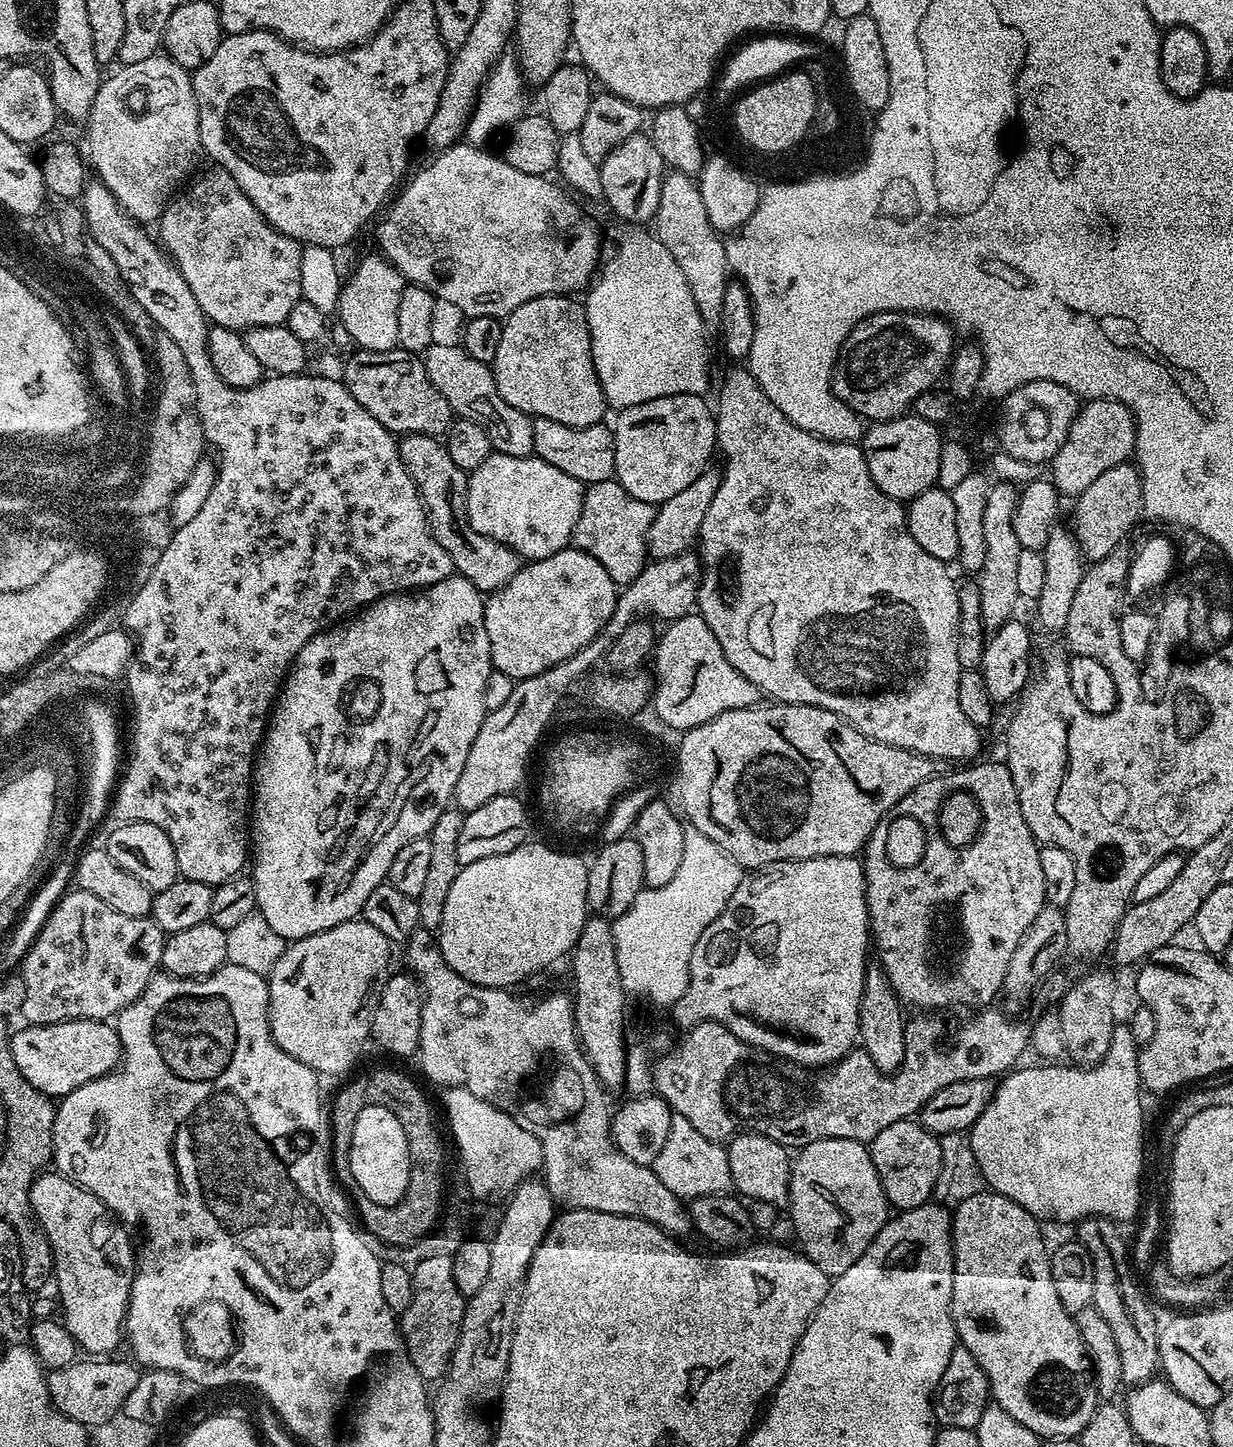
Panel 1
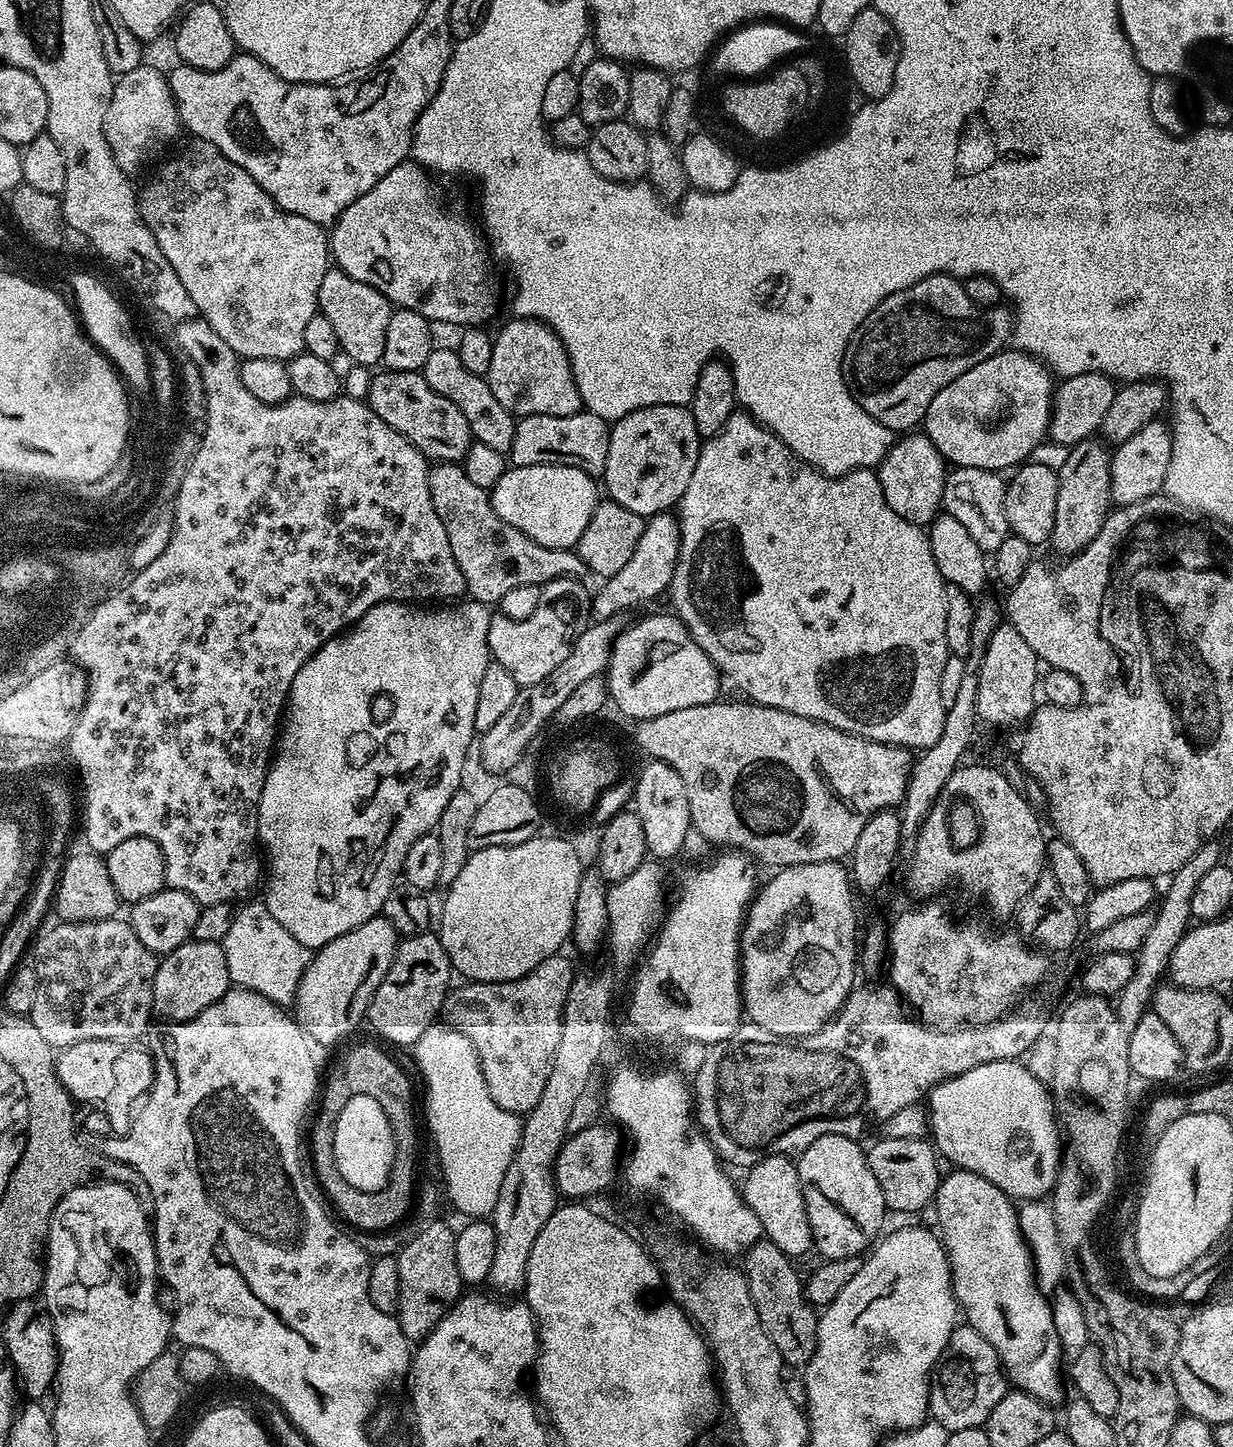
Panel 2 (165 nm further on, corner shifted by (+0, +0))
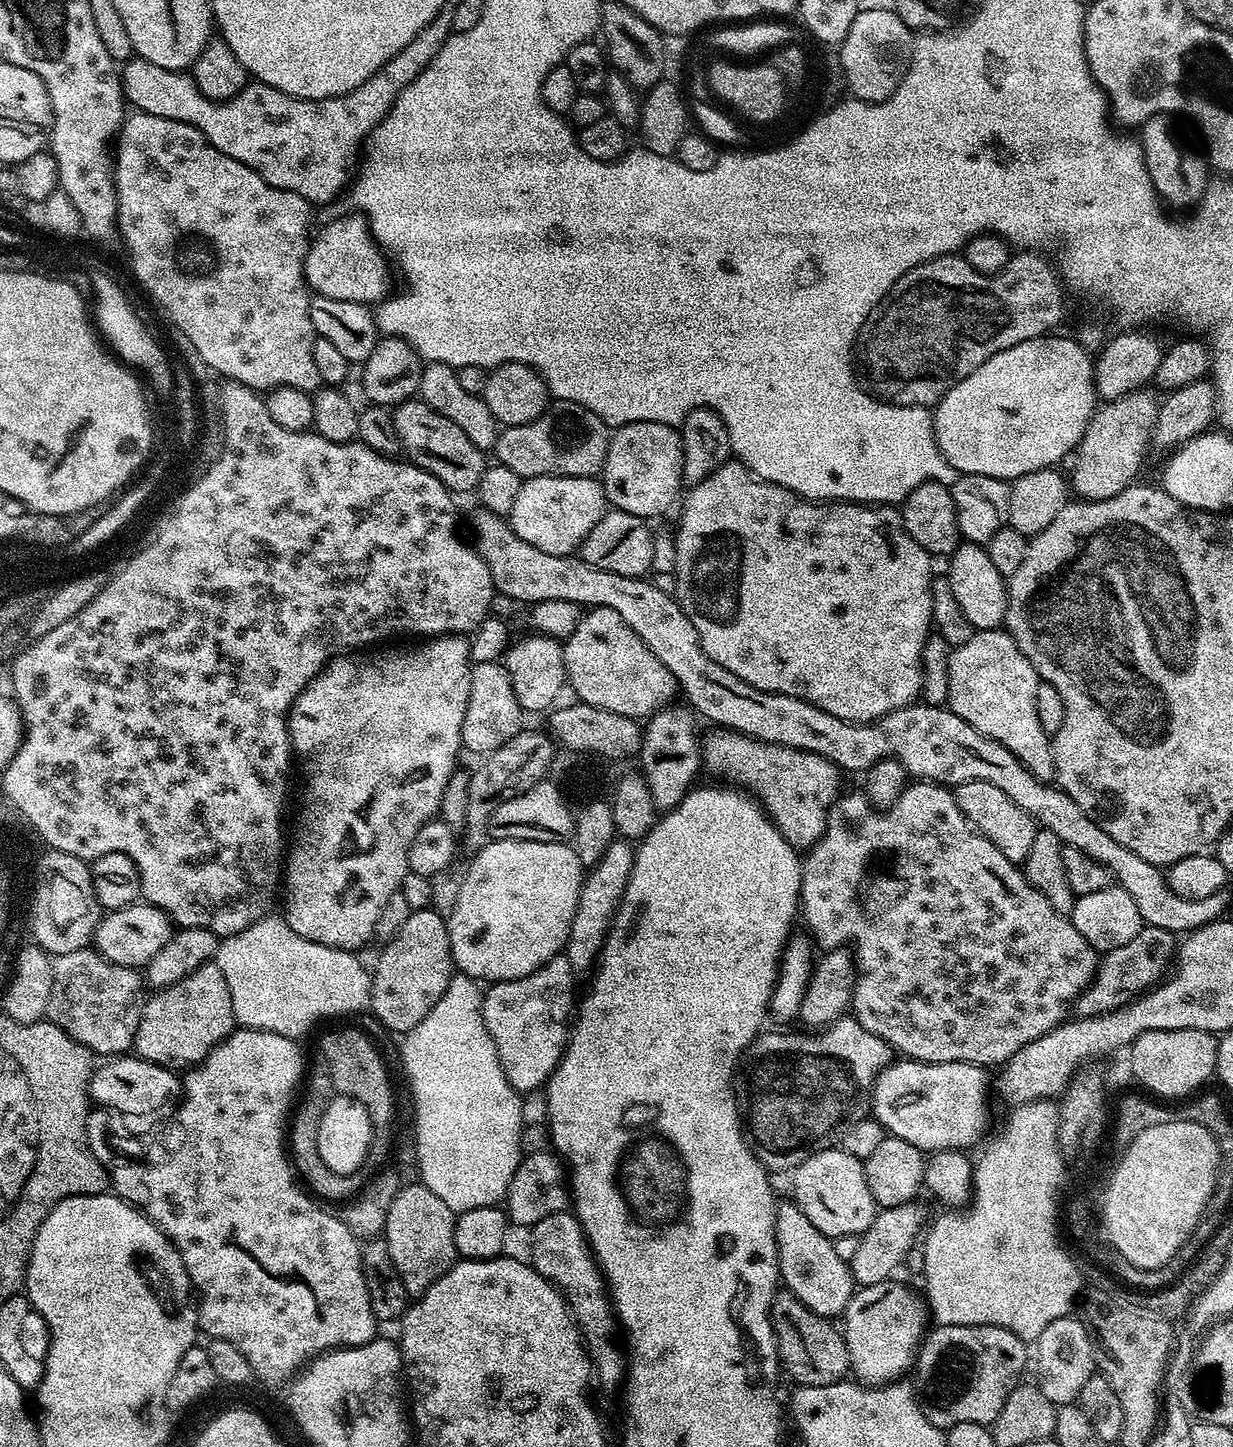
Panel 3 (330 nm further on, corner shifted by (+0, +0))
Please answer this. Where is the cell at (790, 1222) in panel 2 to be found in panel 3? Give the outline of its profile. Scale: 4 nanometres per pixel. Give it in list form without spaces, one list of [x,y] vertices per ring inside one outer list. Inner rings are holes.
[[[794,1202],[781,1203],[776,1210],[776,1245],[783,1287],[794,1293],[814,1314],[836,1318],[843,1313],[854,1291],[849,1261],[840,1257],[833,1237],[822,1234]]]

